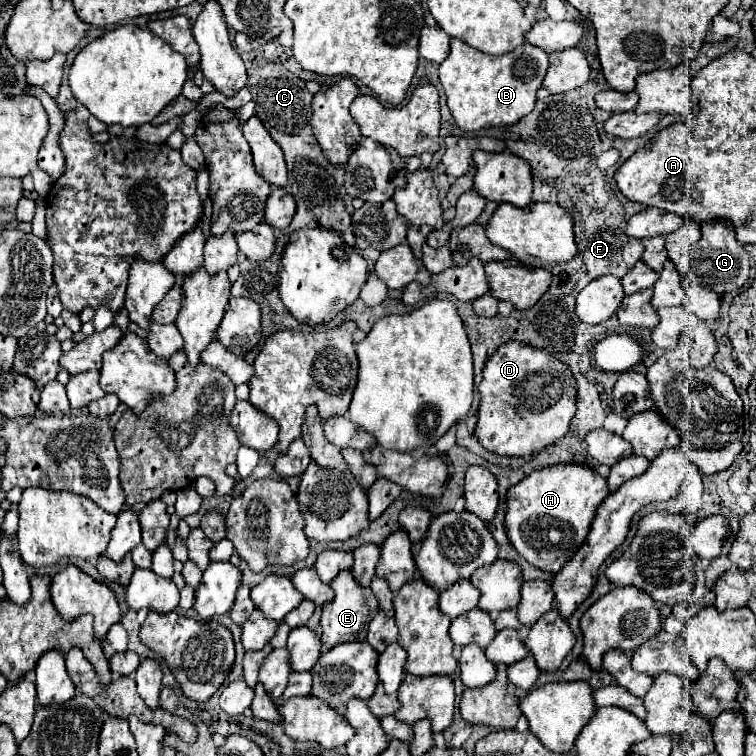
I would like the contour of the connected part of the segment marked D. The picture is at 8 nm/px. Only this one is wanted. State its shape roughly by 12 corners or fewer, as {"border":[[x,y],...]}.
{"border":[[503,343],[475,435],[531,457],[567,435],[577,387],[547,351]]}

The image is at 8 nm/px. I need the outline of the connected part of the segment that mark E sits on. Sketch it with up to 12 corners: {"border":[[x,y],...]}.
{"border":[[351,571],[331,581],[335,599],[323,607],[323,651],[365,639],[379,611],[371,589]]}

